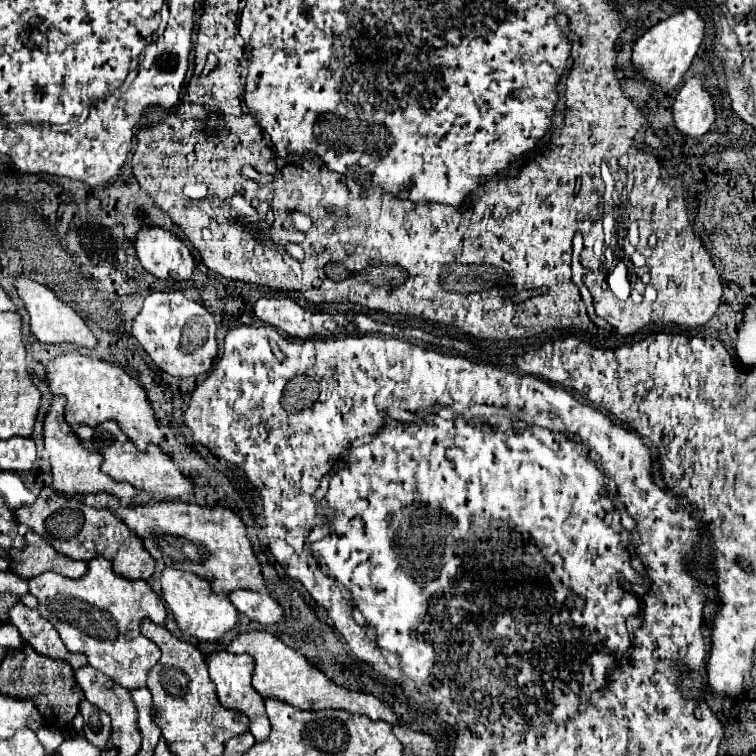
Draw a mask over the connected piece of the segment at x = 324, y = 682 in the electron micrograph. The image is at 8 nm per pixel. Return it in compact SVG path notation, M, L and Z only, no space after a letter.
M246 631L240 633L238 637L232 639L230 645L226 645L228 653L248 653L254 659L254 673L252 673L252 685L254 689L262 695L262 697L274 697L286 703L292 703L296 709L344 709L348 713L358 713L364 715L368 719L382 719L388 721L392 725L398 723L398 717L394 715L394 711L382 703L380 699L376 699L370 693L362 693L362 691L350 691L344 687L334 685L324 673L320 673L320 669L314 669L304 655L300 655L298 651L290 649L288 645L284 645L280 639L276 639L272 633L268 631Z

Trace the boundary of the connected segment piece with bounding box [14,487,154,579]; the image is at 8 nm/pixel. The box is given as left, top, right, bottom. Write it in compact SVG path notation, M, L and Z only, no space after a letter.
M44 487L32 505L24 505L14 511L14 519L18 525L30 527L60 555L68 555L70 559L90 561L100 555L108 557L114 573L126 579L148 579L154 573L154 559L144 549L140 539L108 509L90 507L78 499L62 497L50 487Z

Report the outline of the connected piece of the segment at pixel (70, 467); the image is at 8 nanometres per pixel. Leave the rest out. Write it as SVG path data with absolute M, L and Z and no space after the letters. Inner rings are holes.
M54 395L52 405L50 405L50 409L48 409L46 417L44 417L44 449L48 449L48 453L50 453L54 489L62 491L62 493L80 491L84 495L106 491L106 493L112 493L112 495L116 495L120 499L136 497L138 491L132 485L118 483L118 481L114 481L112 477L108 477L106 473L100 471L100 455L92 455L84 447L80 447L80 443L78 443L76 435L72 433L70 425L64 421L64 405L66 405L66 397Z

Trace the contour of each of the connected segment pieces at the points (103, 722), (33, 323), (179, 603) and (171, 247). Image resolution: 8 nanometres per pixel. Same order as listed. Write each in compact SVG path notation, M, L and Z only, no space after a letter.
M82 701L80 703L80 715L84 717L84 737L98 749L104 749L110 741L110 717L108 713L104 713L102 709L98 709L96 705Z
M18 277L14 279L14 287L18 297L22 299L28 315L30 315L30 331L38 337L38 341L42 343L74 343L80 347L96 347L96 337L92 335L92 331L88 329L88 325L84 323L84 319L64 301L60 301L54 291L50 291L48 287L26 279L26 277Z
M166 567L162 571L160 585L162 585L162 599L166 607L172 611L178 629L186 635L192 635L202 641L218 641L238 621L238 611L236 607L232 607L232 603L228 603L228 597L212 593L208 581L200 579L198 575Z
M160 227L138 233L136 253L142 267L158 279L188 281L196 269L190 249L176 235Z

